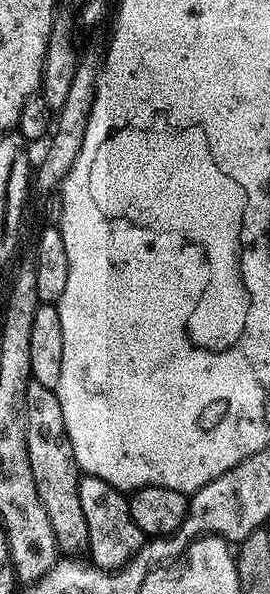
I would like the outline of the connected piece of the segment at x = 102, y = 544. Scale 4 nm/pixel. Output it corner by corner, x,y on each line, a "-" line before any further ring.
82,475
79,482
79,502
83,506
83,519
87,521
87,556
93,559
90,560
92,567
102,568
104,572
115,572
125,567
147,542
147,537
131,518
129,496
103,482
103,478

